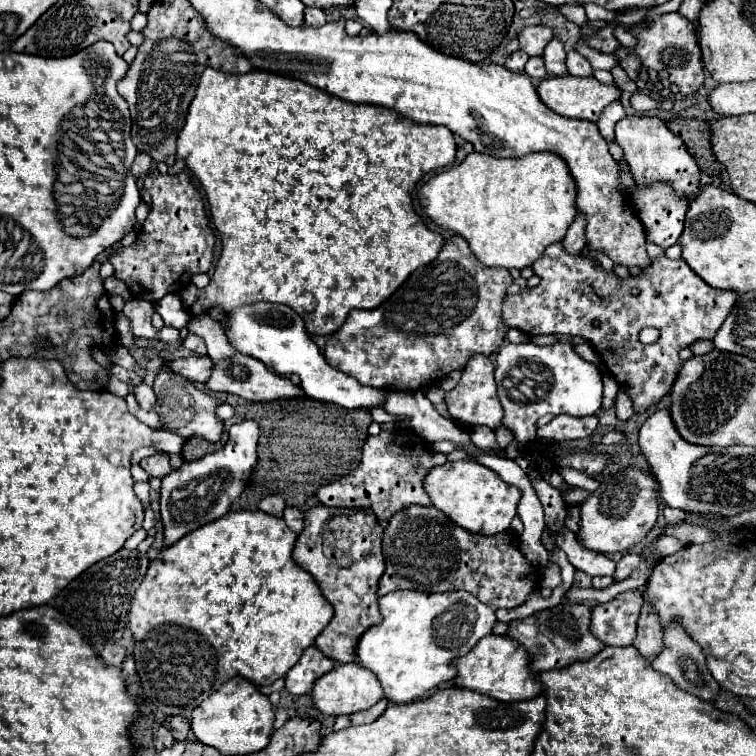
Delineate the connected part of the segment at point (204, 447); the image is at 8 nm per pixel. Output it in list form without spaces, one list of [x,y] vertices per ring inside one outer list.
[[[193,436],[193,438],[189,438],[189,440],[185,442],[181,454],[183,454],[183,460],[185,460],[185,462],[193,462],[193,460],[209,454],[211,448],[215,448],[215,444],[203,440],[201,436]]]

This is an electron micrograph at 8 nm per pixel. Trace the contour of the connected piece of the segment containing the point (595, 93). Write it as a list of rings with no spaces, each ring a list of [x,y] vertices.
[[[557,76],[545,78],[537,88],[541,100],[557,114],[567,118],[591,120],[599,118],[601,110],[621,98],[621,90],[597,82],[593,76]]]

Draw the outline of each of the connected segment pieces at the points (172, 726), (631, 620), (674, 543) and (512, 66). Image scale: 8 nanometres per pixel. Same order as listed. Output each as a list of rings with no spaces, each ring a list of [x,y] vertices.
[[[171,716],[171,718],[167,718],[167,720],[163,722],[163,726],[171,730],[171,734],[173,734],[173,738],[175,738],[177,742],[187,740],[189,730],[191,730],[191,724],[189,724],[189,720],[187,720],[185,716]]]
[[[639,590],[621,592],[615,600],[593,608],[591,632],[607,646],[631,646],[637,634],[639,606],[643,598]]]
[[[661,536],[661,538],[657,540],[657,544],[655,544],[655,548],[661,552],[661,556],[675,554],[675,552],[679,552],[683,546],[685,546],[685,544],[683,544],[681,540],[673,538],[673,536]]]
[[[517,50],[517,52],[513,52],[511,56],[507,56],[505,66],[507,66],[509,70],[513,70],[513,72],[523,72],[527,60],[529,60],[529,56],[527,56],[523,50]]]

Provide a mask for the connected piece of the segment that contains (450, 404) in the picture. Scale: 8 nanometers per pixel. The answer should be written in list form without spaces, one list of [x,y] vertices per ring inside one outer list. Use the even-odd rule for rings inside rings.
[[[475,354],[467,362],[459,384],[451,392],[445,392],[445,404],[451,418],[457,420],[457,424],[467,432],[471,432],[475,426],[487,426],[491,430],[497,430],[503,426],[503,406],[497,398],[497,384],[493,378],[493,370],[495,366],[487,356]]]

